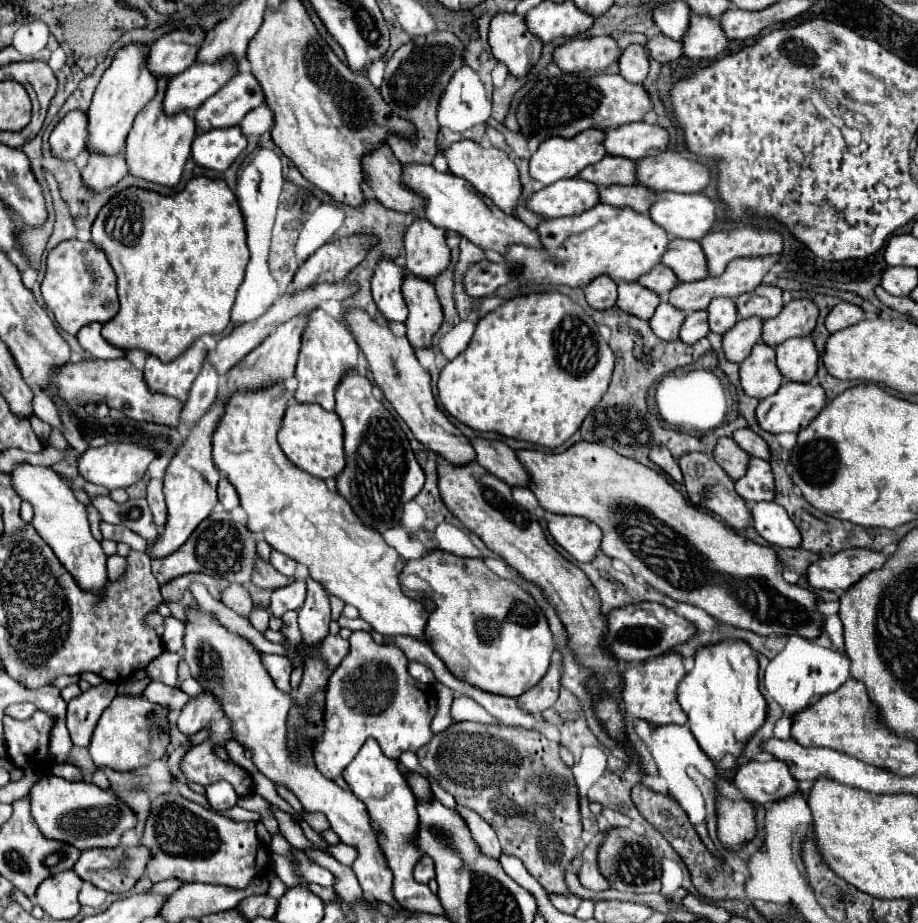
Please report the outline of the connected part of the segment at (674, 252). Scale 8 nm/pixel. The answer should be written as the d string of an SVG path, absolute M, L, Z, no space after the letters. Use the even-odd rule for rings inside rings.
M671 240L661 264L669 266L679 282L693 282L707 276L707 262L697 240Z

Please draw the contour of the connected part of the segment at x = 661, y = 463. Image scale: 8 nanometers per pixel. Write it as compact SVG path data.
M653 446L653 450L649 452L649 460L655 462L661 470L665 470L675 482L683 482L681 468L679 468L679 464L673 460L671 452L669 452L665 446Z

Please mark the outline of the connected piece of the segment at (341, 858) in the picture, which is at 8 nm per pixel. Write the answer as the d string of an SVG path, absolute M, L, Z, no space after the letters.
M339 842L339 844L335 844L335 846L329 846L327 850L325 850L329 856L333 856L337 862L341 862L341 864L353 864L353 860L357 858L357 852L351 848L351 846L345 846L343 842Z

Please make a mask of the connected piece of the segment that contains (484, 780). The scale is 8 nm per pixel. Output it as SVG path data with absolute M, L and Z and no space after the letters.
M455 722L451 724L447 730L443 730L441 734L435 734L431 738L429 744L425 744L419 752L419 762L423 768L427 768L437 780L439 784L449 792L453 794L455 802L457 804L463 804L475 812L479 812L479 816L489 822L493 826L493 830L497 832L497 838L501 842L501 848L505 854L511 854L511 856L517 856L527 872L545 888L545 890L551 890L551 892L567 892L567 886L565 886L565 878L563 878L563 872L565 872L565 862L571 862L585 846L583 846L583 840L581 840L581 814L579 814L579 794L577 794L577 786L575 786L575 778L573 778L573 772L569 766L565 766L565 762L561 760L559 756L559 744L557 742L551 742L547 740L543 734L535 732L535 730L527 730L527 728L521 728L521 726L505 726L505 724L499 724L499 726L493 726L493 724L479 724L479 722Z

